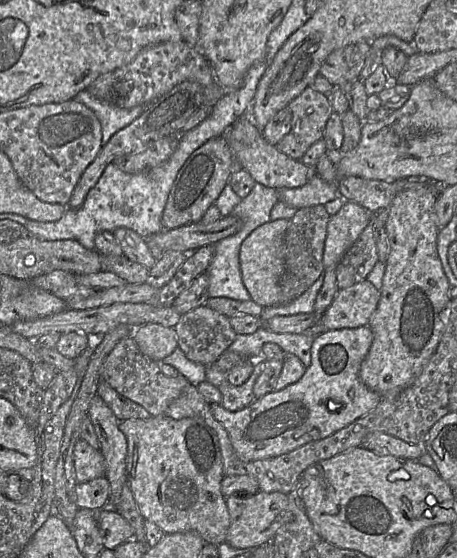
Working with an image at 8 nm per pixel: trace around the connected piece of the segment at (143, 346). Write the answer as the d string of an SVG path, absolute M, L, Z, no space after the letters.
M150 323L136 327L132 339L140 352L155 362L169 356L178 347L174 327L165 327L161 324Z

